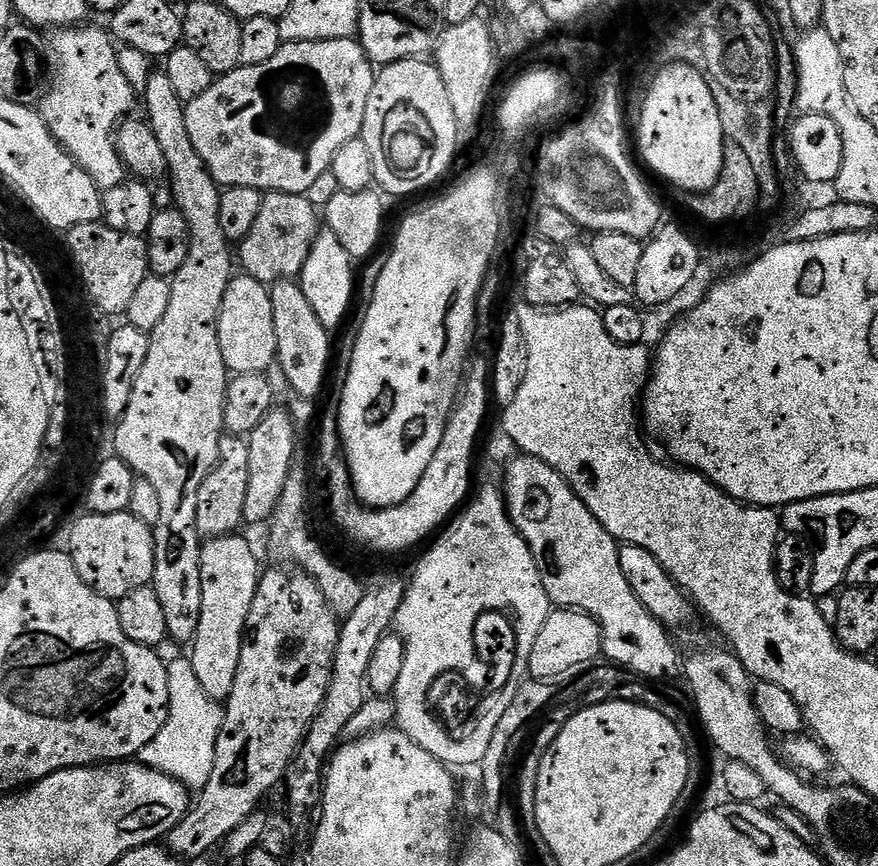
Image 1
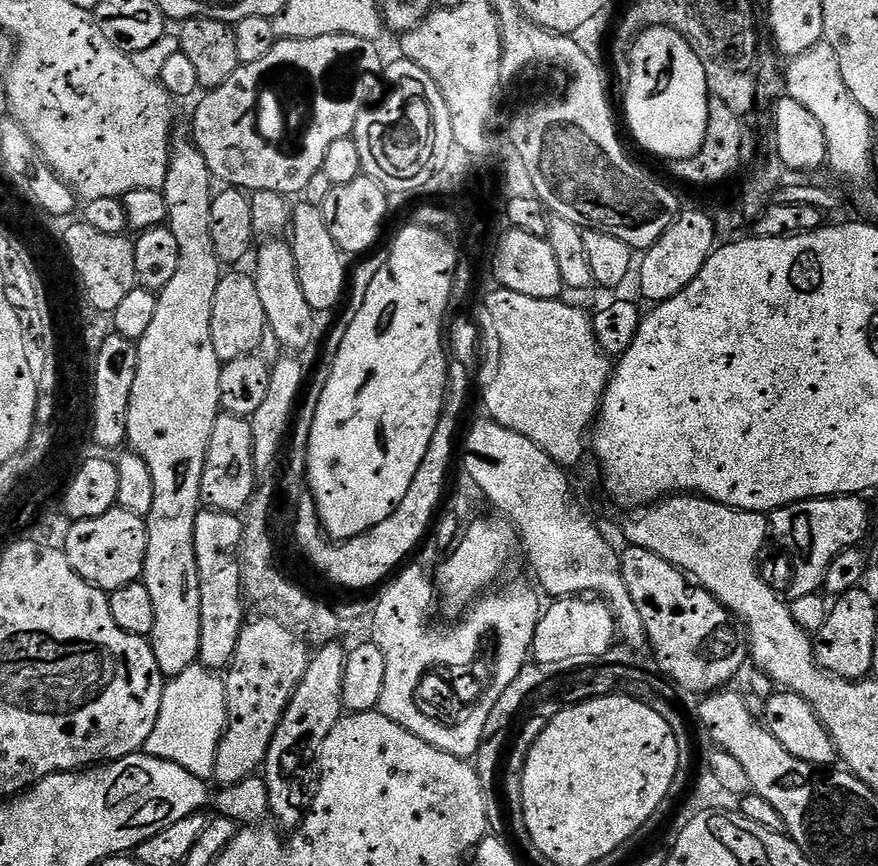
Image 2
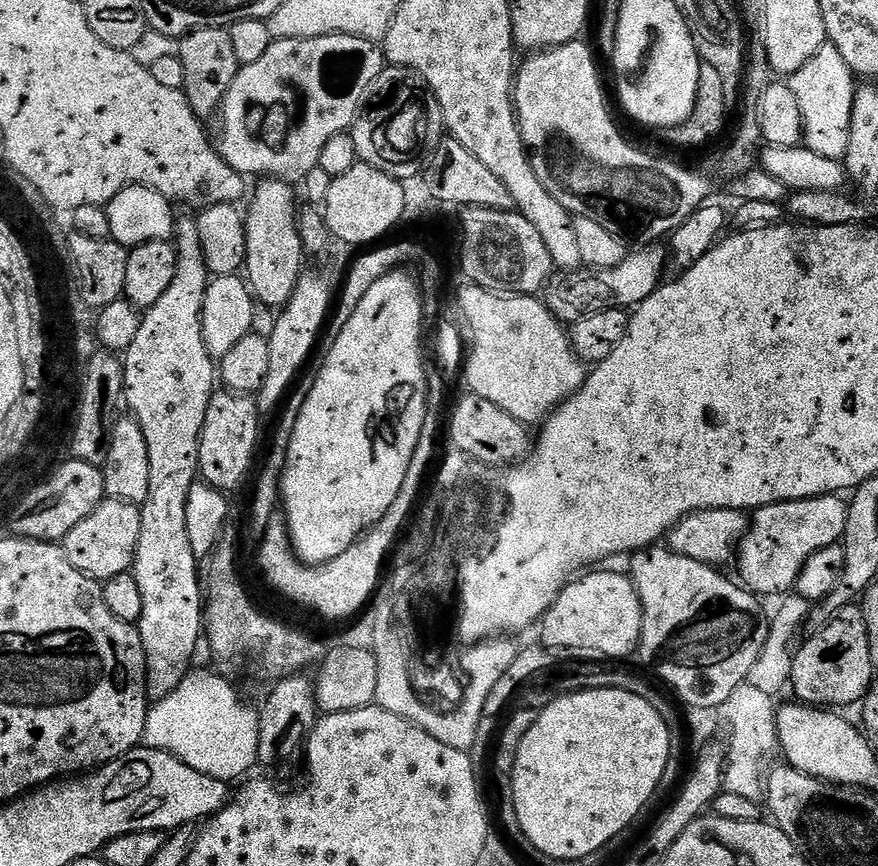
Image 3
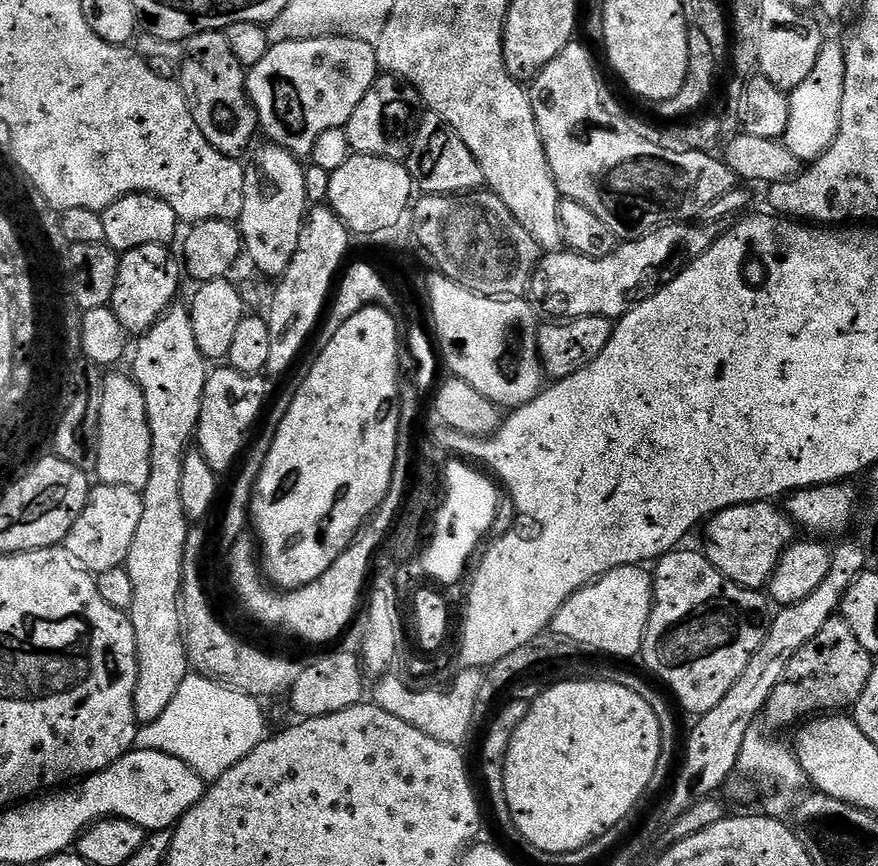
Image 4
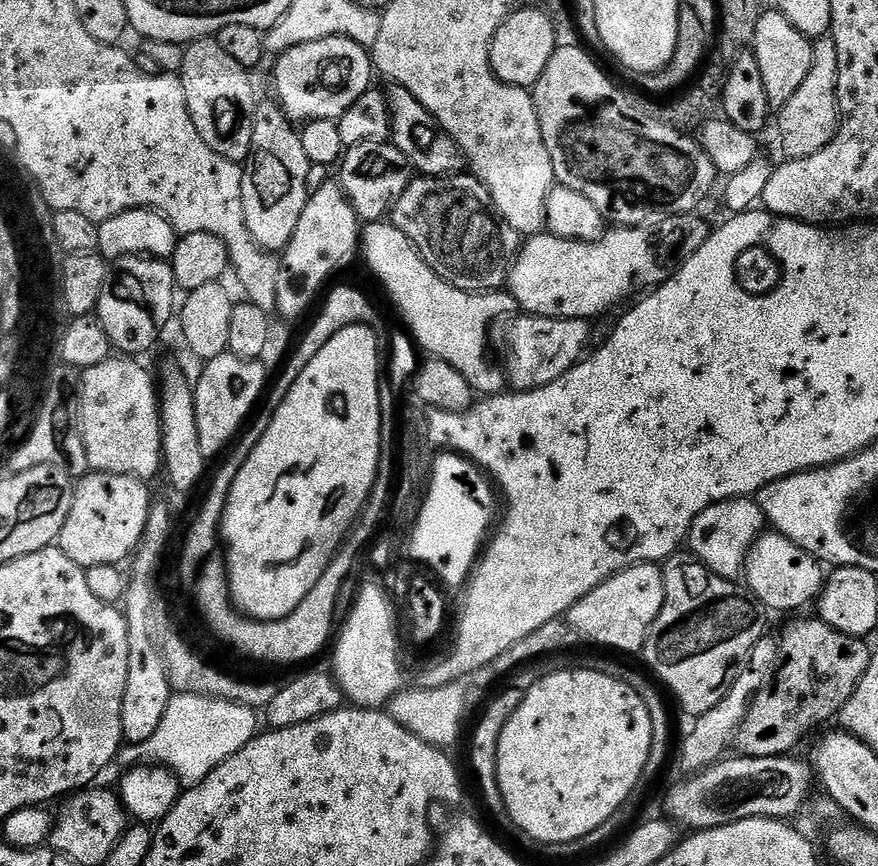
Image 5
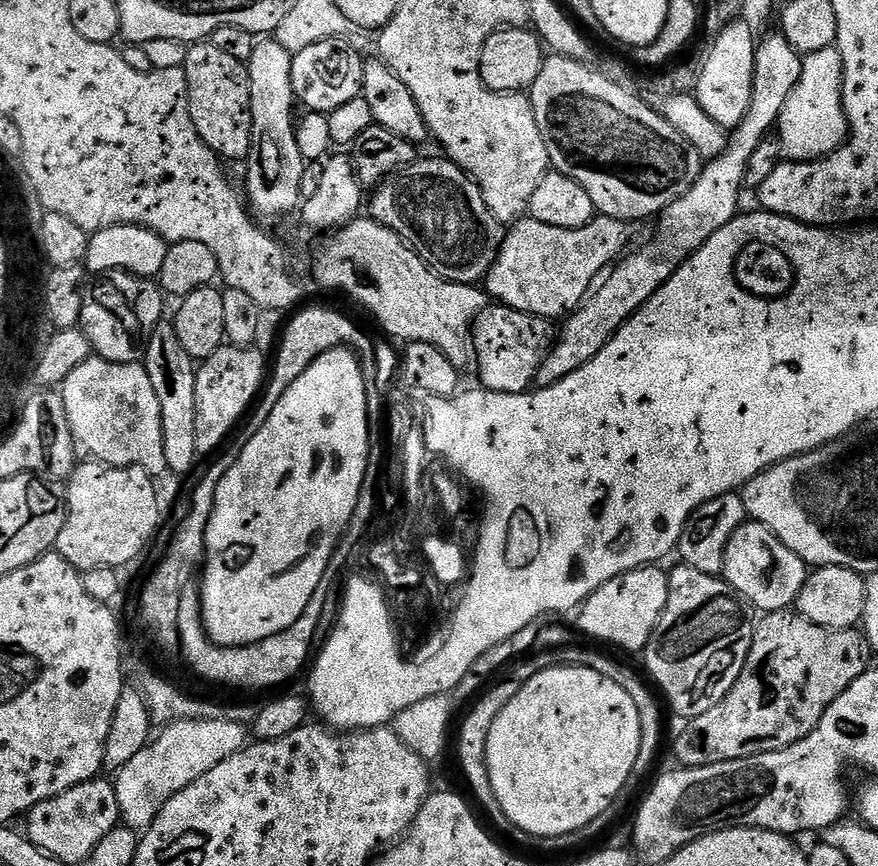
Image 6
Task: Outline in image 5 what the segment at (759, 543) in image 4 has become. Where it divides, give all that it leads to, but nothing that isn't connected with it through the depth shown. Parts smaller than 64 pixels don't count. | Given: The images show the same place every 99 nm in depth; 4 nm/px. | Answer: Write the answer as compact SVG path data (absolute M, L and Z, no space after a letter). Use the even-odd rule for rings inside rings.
M755 499L723 500L702 510L702 514L694 518L686 544L692 547L691 555L705 564L715 576L735 581L743 573L749 550L765 528L764 512Z

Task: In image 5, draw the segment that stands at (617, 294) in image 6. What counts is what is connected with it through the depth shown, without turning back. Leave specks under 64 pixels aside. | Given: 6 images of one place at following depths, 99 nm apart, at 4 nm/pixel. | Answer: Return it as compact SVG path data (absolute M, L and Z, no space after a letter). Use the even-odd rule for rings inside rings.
M775 10L761 11L750 48L758 62L758 70L762 70L762 86L766 86L768 105L773 110L784 108L786 102L794 98L798 86L806 82L812 65L812 45L813 41L794 30L783 14Z

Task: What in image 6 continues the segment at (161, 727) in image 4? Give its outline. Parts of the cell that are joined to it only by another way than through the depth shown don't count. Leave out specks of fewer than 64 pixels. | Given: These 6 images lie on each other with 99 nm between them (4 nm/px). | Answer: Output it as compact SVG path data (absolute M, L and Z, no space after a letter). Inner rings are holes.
M175 720L161 732L164 733L160 737L157 735L142 750L138 750L138 754L134 754L134 758L130 758L130 762L126 762L126 766L122 766L115 773L114 783L118 794L120 818L127 827L133 830L149 828L156 815L162 810L162 806L170 798L174 798L174 794L186 790L186 786L190 786L190 782L202 778L202 774L206 774L206 770L214 770L214 766L218 766L218 762L226 762L226 758L230 758L230 754L239 752L246 744L246 739L244 740L245 725L233 720Z

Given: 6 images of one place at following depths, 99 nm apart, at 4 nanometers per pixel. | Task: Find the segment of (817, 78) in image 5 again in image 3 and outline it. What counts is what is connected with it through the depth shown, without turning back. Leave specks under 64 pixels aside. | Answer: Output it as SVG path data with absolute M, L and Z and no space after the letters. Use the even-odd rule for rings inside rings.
M826 43L802 70L787 77L786 82L794 90L794 98L798 98L798 110L802 110L803 147L822 154L822 158L843 161L850 142L850 122L858 87L857 77L846 66L846 58L838 54L834 45Z

